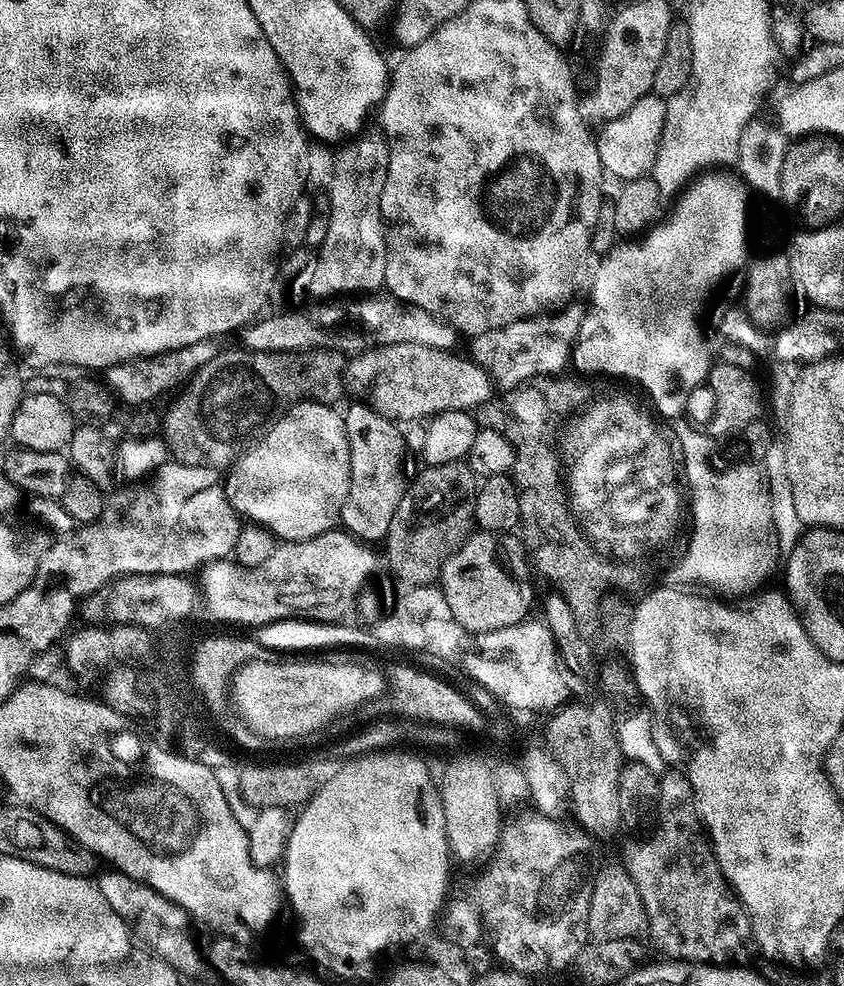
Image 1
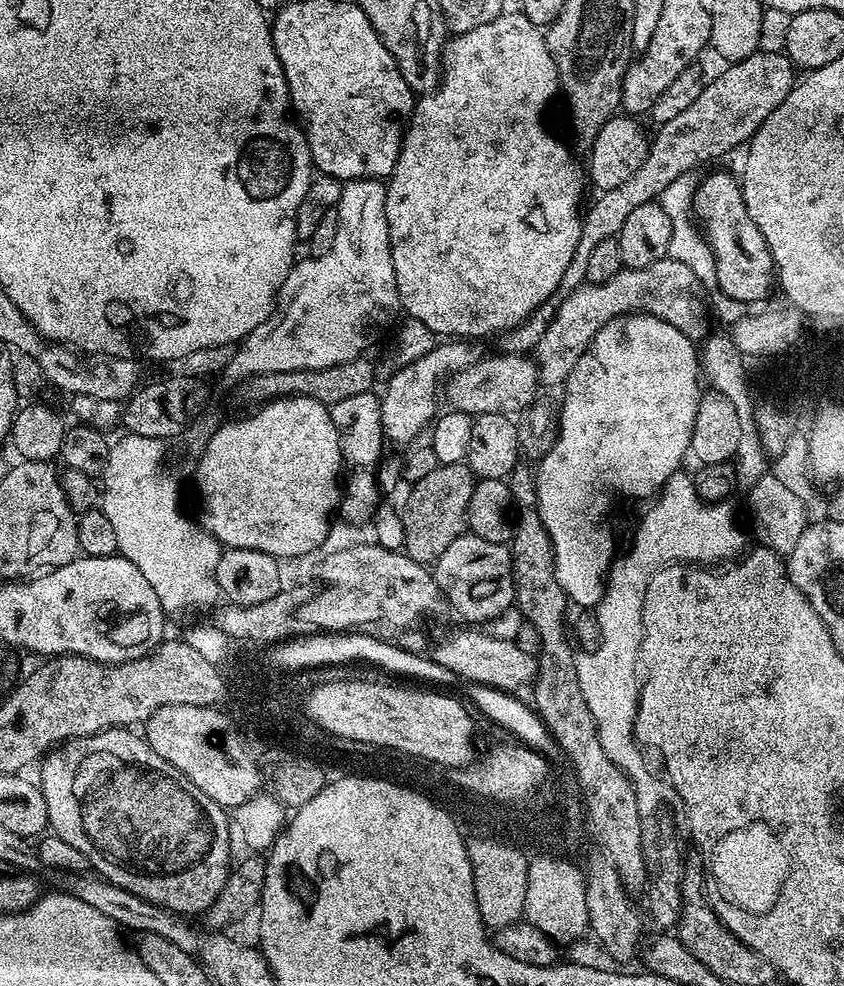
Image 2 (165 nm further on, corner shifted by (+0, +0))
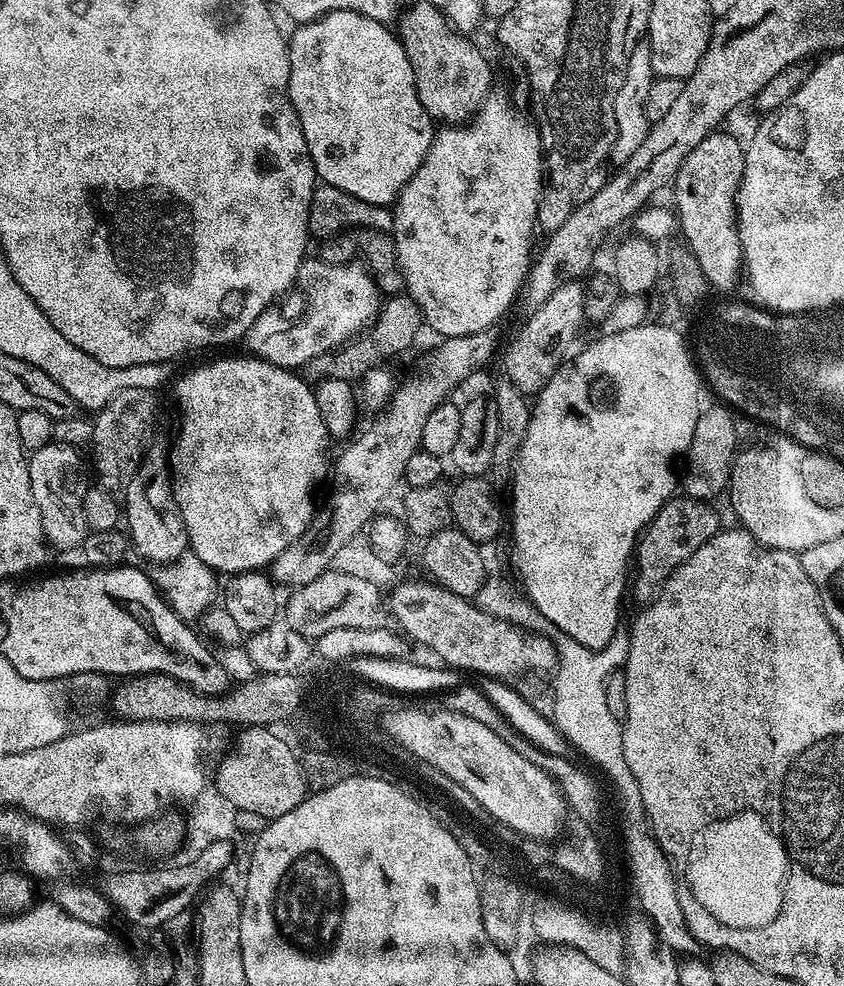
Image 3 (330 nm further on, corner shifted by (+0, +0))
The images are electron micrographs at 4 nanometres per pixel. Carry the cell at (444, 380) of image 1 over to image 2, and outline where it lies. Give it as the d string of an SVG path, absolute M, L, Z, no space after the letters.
M527 355L492 356L489 360L477 359L471 368L456 372L447 381L446 396L453 409L467 412L475 418L482 414L517 414L536 396L538 365Z

